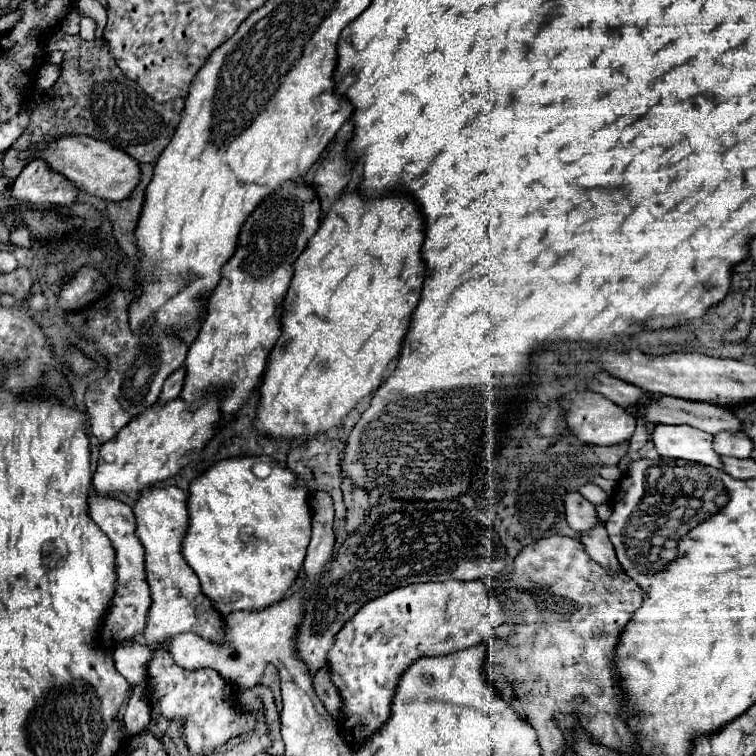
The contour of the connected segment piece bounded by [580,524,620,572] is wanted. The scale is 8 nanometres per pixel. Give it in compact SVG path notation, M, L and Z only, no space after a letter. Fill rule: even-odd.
M598 524L598 530L594 530L594 534L582 534L580 540L586 546L590 558L596 560L602 568L606 568L610 572L620 570L620 562L614 554L614 548L612 548L610 540L608 540L604 524Z

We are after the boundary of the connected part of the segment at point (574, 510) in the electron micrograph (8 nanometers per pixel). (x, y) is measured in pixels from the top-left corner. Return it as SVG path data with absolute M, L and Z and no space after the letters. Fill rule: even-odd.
M578 492L566 494L566 520L576 532L590 532L600 522L596 508Z

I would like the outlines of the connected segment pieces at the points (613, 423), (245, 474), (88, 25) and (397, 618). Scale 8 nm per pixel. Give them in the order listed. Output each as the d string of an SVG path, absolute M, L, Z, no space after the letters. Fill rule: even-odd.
M572 392L568 394L570 402L568 402L568 426L570 432L586 444L594 444L594 446L616 446L622 444L626 440L630 440L630 436L636 430L636 418L622 406L614 404L612 400L608 400L606 396L598 394L598 392Z
M230 458L216 462L202 476L190 484L188 496L190 526L184 538L182 554L200 578L202 592L214 602L222 616L238 610L264 610L284 598L288 588L298 578L306 548L312 534L310 492L302 478L298 478L286 464L272 462L270 458ZM254 462L268 462L272 472L260 480L252 474Z
M82 16L80 18L80 36L84 38L84 40L94 40L96 36L94 36L94 30L96 30L96 22L92 20L92 18L86 18L86 16Z
M482 580L408 584L370 600L338 632L336 644L328 654L334 682L344 698L340 728L344 736L352 738L348 744L358 746L386 722L394 688L414 660L486 642L496 626L506 624L506 618L504 602L492 596Z

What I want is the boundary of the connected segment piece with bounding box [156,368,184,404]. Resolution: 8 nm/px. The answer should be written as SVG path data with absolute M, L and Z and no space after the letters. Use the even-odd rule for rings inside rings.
M184 368L172 372L170 378L166 378L166 382L162 386L162 392L160 392L160 396L158 396L156 402L158 404L166 404L166 402L178 398L180 396L180 390L182 390L182 382L184 382Z

